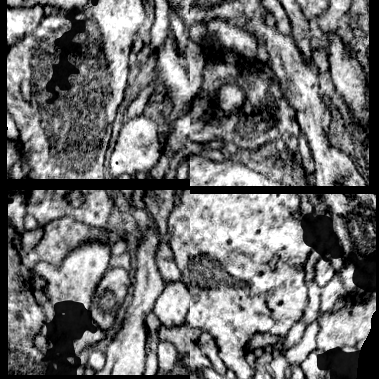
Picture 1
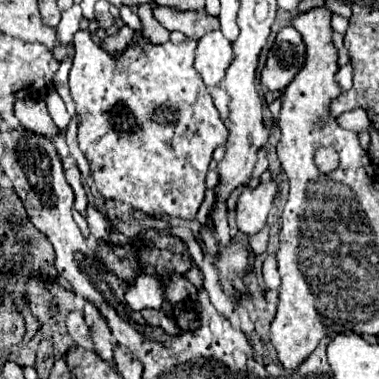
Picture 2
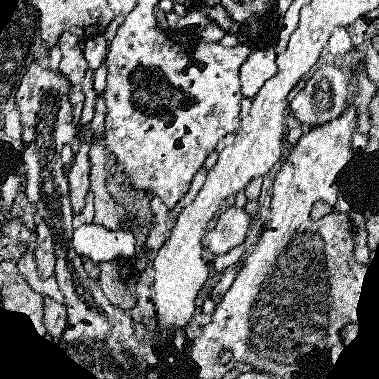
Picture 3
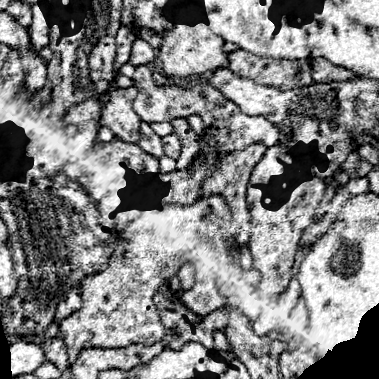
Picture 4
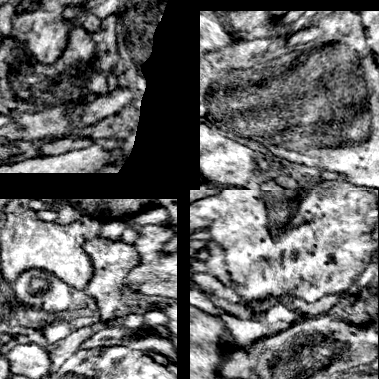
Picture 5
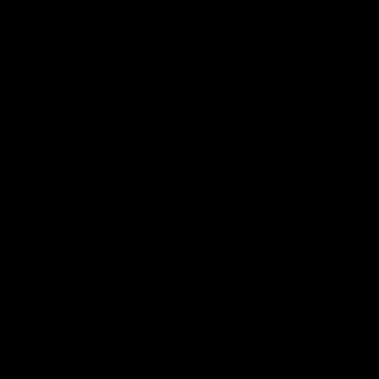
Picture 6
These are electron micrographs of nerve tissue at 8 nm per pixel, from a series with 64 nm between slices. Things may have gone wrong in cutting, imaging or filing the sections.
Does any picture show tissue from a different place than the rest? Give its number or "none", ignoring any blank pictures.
4

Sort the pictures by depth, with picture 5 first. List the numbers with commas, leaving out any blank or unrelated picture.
5, 1, 2, 3

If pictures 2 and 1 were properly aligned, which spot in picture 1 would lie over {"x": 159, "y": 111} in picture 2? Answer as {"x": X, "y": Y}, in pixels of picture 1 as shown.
{"x": 216, "y": 268}

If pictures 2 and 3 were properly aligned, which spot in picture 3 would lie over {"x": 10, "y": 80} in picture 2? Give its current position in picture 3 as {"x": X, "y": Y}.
{"x": 65, "y": 8}

